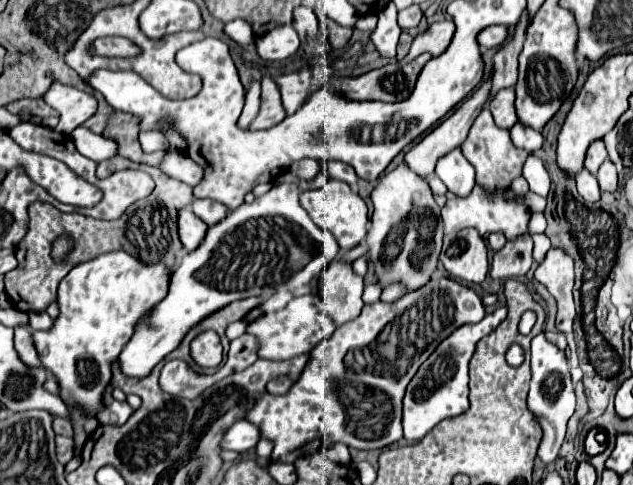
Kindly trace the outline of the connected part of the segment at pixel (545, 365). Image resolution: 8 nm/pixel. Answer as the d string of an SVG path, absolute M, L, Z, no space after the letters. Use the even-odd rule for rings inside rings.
M544 334L532 338L532 380L530 380L530 394L528 394L528 408L538 416L538 422L544 430L538 456L542 462L552 462L558 456L558 450L562 446L564 434L566 434L566 422L574 414L574 388L566 364L566 354L558 350L554 344L550 344Z

